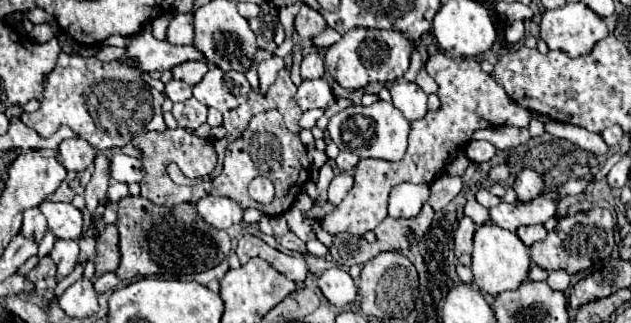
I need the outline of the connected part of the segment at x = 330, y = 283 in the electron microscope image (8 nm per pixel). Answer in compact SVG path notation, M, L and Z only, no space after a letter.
M340 267L324 271L318 279L318 287L324 293L324 297L336 307L346 307L356 299L356 283L350 277L350 273Z

